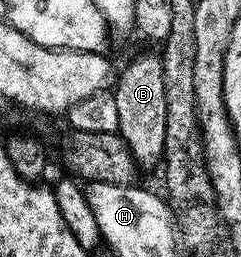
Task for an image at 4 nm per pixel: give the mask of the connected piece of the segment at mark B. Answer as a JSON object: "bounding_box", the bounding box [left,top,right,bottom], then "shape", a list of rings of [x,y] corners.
{"bounding_box":[114,53,166,170],"shape":[[[140,53],[114,81],[114,96],[118,103],[118,132],[130,155],[141,170],[161,164],[166,143],[166,86],[162,80],[162,63],[153,53]]]}

